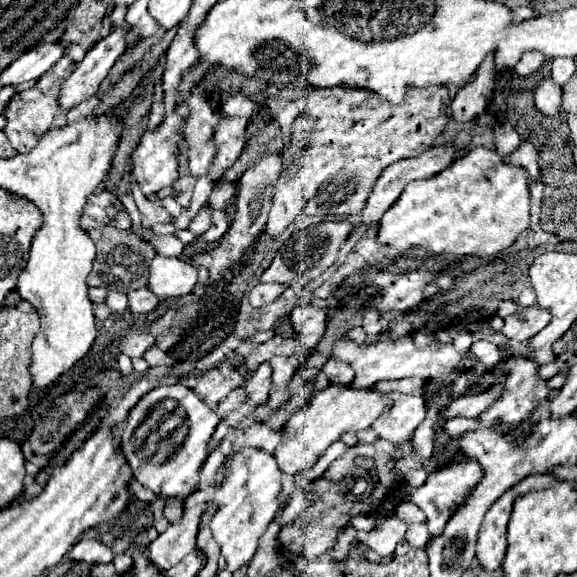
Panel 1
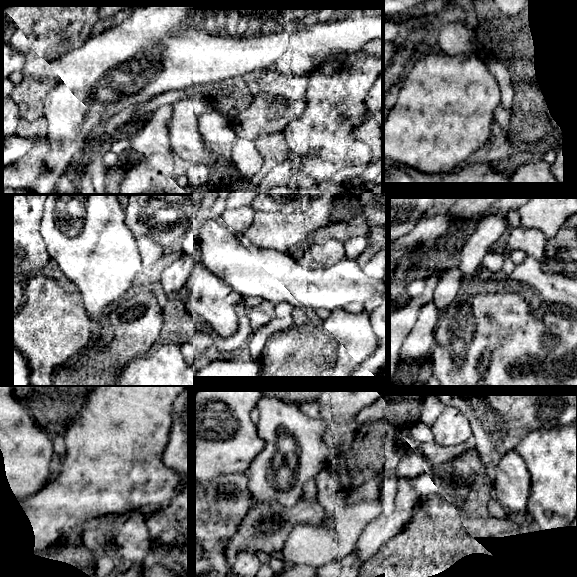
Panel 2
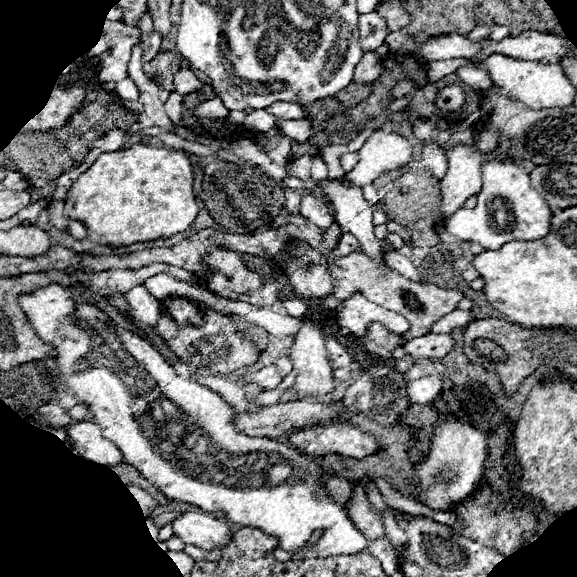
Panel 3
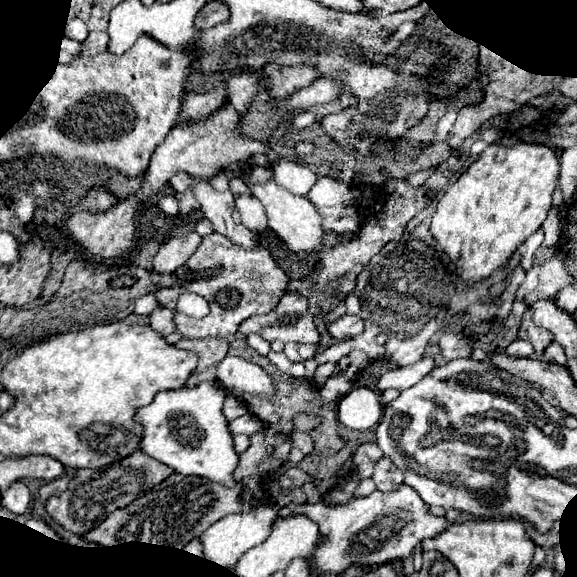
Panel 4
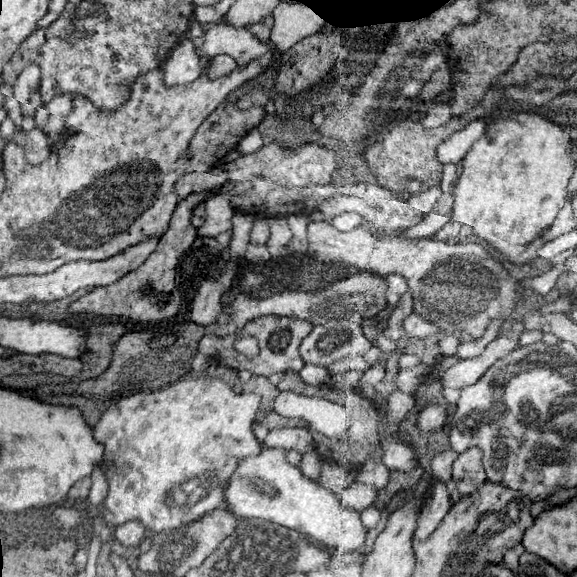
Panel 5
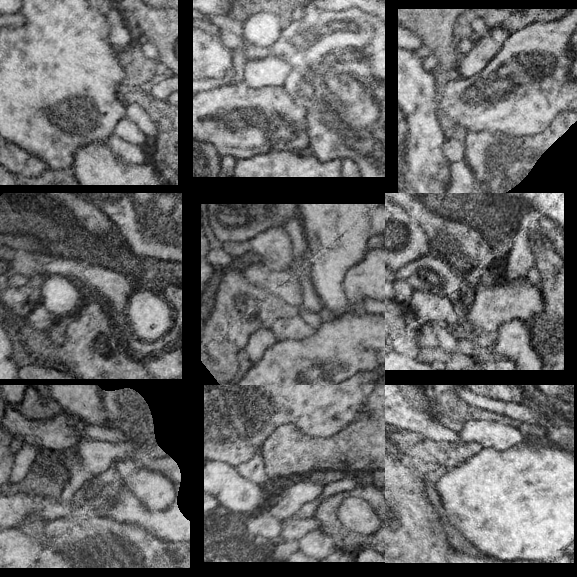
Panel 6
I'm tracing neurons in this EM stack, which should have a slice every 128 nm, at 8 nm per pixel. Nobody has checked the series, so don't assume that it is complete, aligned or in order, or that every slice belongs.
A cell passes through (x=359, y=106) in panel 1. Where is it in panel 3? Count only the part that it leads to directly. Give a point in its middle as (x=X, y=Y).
(x=181, y=309)

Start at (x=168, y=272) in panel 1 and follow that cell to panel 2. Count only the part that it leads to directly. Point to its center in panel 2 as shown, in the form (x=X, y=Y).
(x=251, y=273)

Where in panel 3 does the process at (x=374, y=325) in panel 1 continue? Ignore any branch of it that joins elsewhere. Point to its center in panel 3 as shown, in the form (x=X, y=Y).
(x=293, y=199)

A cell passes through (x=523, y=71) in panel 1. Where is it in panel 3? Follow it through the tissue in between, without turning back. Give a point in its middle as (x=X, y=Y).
(x=5, y=204)

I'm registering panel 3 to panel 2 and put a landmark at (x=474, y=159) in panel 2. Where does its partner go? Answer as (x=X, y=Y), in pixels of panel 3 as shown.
(x=160, y=138)

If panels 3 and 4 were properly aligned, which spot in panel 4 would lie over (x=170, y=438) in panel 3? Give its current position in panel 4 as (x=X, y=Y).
(x=317, y=38)

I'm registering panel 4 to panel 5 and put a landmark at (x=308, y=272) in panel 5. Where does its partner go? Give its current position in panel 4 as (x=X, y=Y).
(x=271, y=246)

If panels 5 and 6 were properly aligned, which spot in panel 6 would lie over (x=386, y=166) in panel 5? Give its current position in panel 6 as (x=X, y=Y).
(x=423, y=399)

